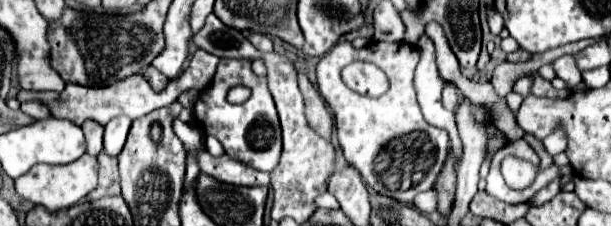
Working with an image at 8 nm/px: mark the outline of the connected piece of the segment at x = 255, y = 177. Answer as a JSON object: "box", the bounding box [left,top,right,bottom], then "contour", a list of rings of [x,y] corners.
{"box":[199,151,269,185],"contour":[[[207,151],[199,155],[199,167],[203,173],[231,185],[269,185],[269,173],[261,173],[249,165],[243,165],[241,161],[231,159],[227,153],[221,157],[213,157]]]}

